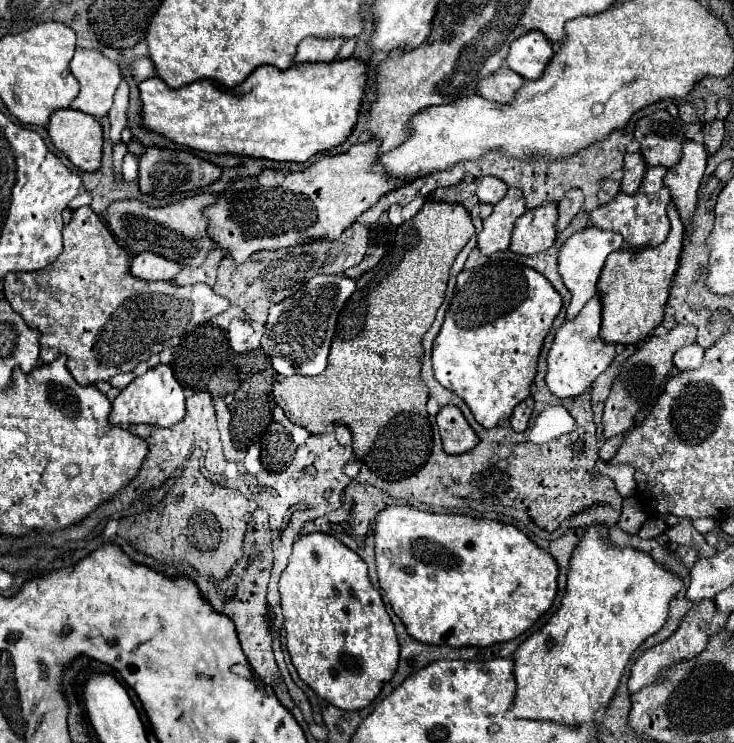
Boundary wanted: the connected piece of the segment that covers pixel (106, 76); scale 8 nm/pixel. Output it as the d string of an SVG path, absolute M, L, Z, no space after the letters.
M76 49L70 61L70 71L80 83L80 93L70 107L92 117L108 115L114 91L122 81L118 63L110 61L100 51Z

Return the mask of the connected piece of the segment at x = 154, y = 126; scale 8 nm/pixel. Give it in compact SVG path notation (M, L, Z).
M354 57L334 59L330 63L292 65L286 71L280 71L272 65L262 65L242 85L234 89L228 89L210 79L200 79L190 85L172 89L160 77L152 77L138 85L142 101L142 127L178 145L206 153L304 163L312 155L330 151L350 137L358 121L366 81L368 63Z

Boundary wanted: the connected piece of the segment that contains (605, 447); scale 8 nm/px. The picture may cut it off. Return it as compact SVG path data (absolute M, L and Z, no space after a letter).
M625 433L607 439L599 449L599 458L606 462L612 459L621 445L624 435Z

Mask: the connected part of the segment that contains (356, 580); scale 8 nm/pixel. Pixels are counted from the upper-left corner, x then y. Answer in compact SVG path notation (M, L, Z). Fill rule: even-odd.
M302 535L294 543L290 563L284 569L278 587L282 593L282 613L288 639L286 649L300 679L310 685L316 695L320 695L338 709L358 711L368 707L380 693L382 685L392 679L398 667L400 645L394 623L386 613L382 595L368 579L366 563L332 535Z

